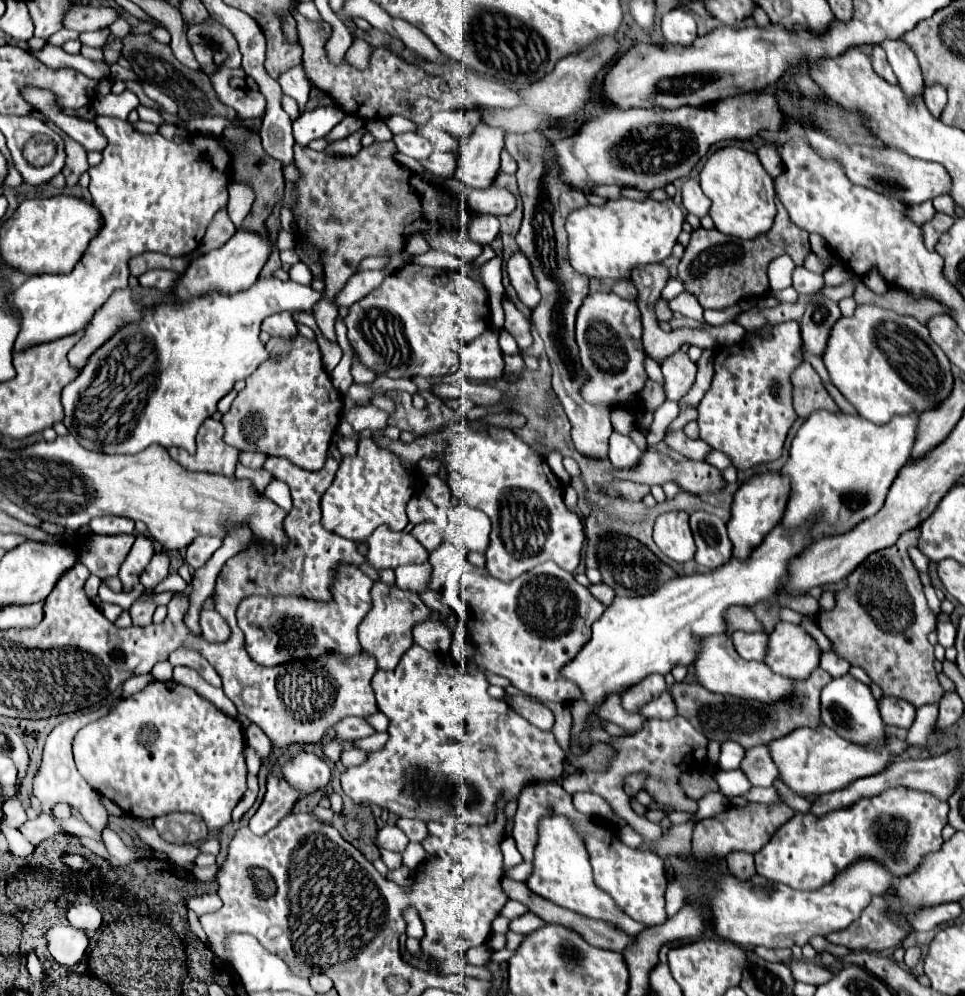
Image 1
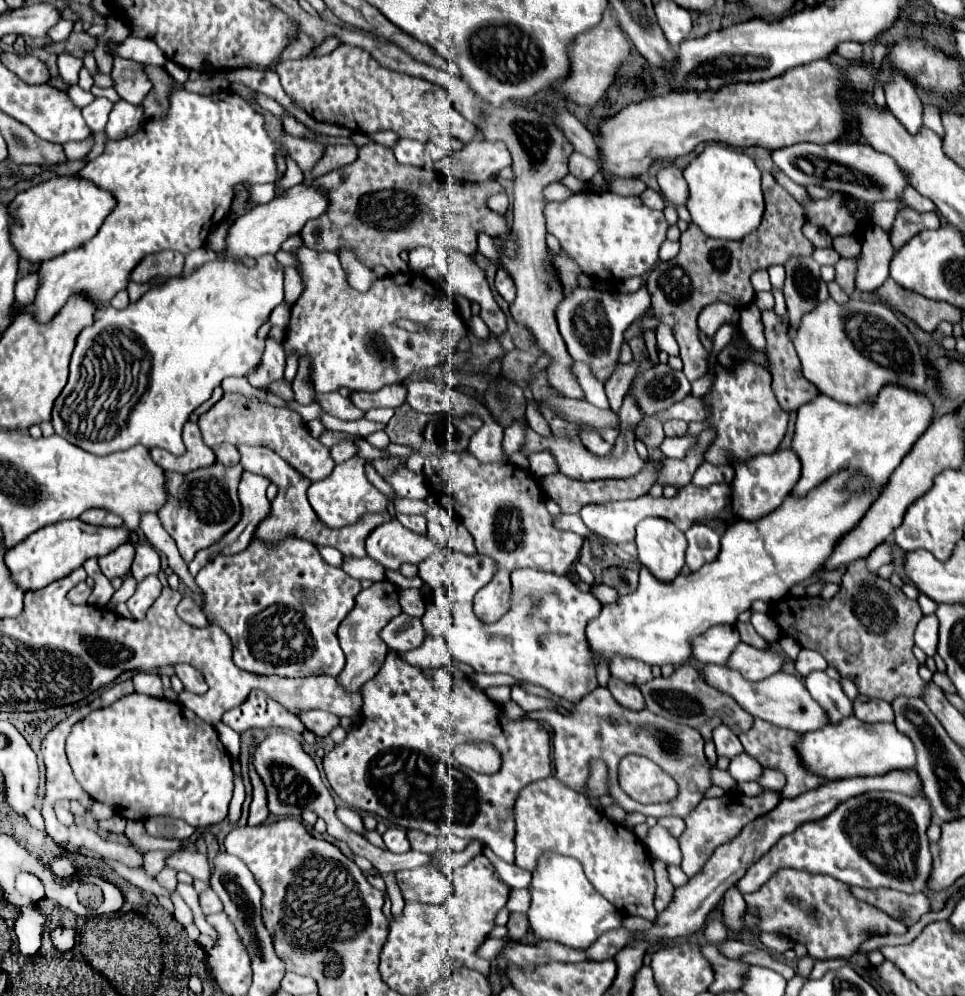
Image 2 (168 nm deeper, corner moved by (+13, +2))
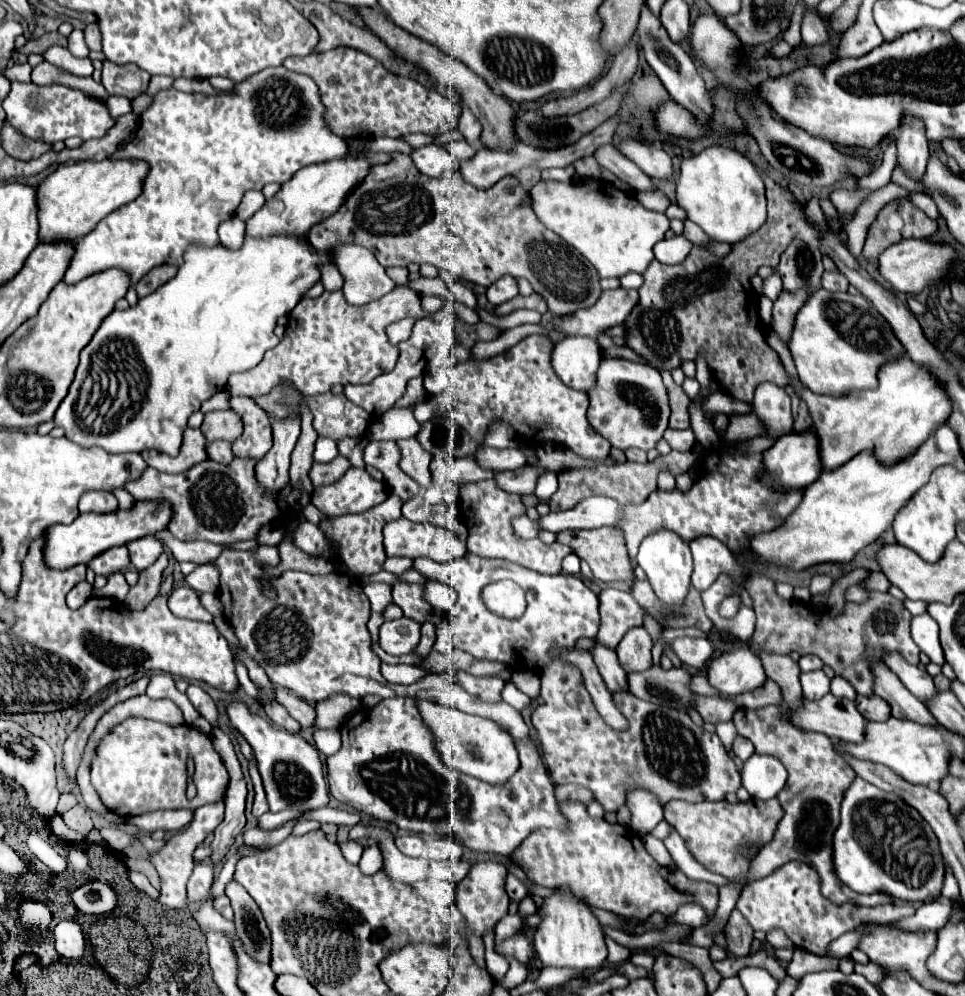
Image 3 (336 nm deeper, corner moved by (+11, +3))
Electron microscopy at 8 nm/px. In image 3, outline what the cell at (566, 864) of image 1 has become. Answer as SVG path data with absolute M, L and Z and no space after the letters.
M562 888L564 894L550 896L544 900L544 906L540 908L544 912L544 920L534 930L534 948L538 958L544 966L552 968L574 968L574 970L598 970L608 952L604 944L604 932L600 930L598 920L588 910L586 904L582 904L568 888Z

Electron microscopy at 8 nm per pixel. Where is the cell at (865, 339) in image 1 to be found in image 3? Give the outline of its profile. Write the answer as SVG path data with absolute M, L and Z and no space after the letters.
M824 288L816 290L798 310L788 350L796 364L800 382L816 394L830 396L842 396L850 390L876 388L878 368L904 352L898 338L894 338L892 328L864 296L828 292Z

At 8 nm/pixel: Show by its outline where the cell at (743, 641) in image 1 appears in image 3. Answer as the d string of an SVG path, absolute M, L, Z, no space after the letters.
M676 638L672 644L674 654L690 668L704 668L712 656L712 644L706 638Z

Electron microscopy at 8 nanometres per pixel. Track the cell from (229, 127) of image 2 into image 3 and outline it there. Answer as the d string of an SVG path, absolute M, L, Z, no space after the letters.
M284 66L264 68L264 70L256 72L254 76L246 78L244 86L238 84L234 88L234 92L228 92L228 94L212 94L210 96L210 94L186 94L186 92L178 92L178 90L162 90L162 92L154 94L150 106L140 116L140 128L138 128L136 138L130 144L126 144L126 148L120 148L114 156L110 156L110 158L142 158L142 160L146 160L150 164L150 172L148 172L148 176L144 180L142 194L134 202L130 202L130 204L110 212L90 234L86 234L84 238L80 238L74 244L76 246L76 254L74 254L72 262L70 262L70 268L66 270L64 282L74 284L74 282L78 282L78 280L82 280L82 278L86 278L86 276L90 276L94 272L102 272L106 268L118 268L120 266L122 270L126 270L130 274L132 284L136 284L142 276L146 276L156 266L162 266L162 264L180 266L182 264L182 254L186 252L190 240L198 242L198 244L216 244L218 242L218 232L216 232L218 224L234 215L236 206L240 204L244 192L248 192L248 190L262 190L262 186L270 184L270 182L284 184L286 180L290 180L294 176L296 170L300 170L304 166L310 166L310 164L316 164L316 162L326 162L326 160L342 158L348 152L346 140L342 136L336 136L330 128L326 128L328 124L324 122L324 112L326 112L326 108L324 108L324 104L320 100L320 90L318 90L316 82L310 76L306 76L306 74L292 72L292 70L284 68Z

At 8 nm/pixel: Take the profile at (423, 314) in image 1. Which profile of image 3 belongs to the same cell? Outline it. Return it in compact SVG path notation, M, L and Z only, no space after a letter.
M396 286L392 292L366 306L348 304L342 292L324 292L316 300L302 300L294 308L280 344L266 352L258 366L230 374L226 390L234 396L256 396L270 392L280 378L290 380L308 396L328 392L334 384L368 384L376 376L394 370L398 348L388 342L386 326L408 316L426 318L428 312L422 310L420 296L406 286Z

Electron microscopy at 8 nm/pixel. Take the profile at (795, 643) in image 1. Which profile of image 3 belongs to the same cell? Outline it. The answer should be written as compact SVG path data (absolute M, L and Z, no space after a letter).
M744 646L712 658L706 674L710 686L722 696L736 696L756 690L762 686L762 680L766 680L760 658Z

